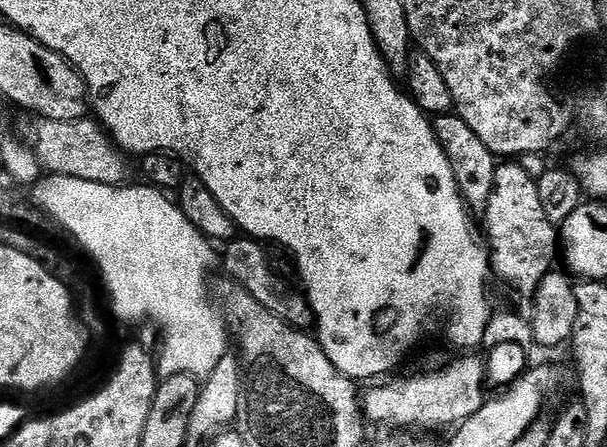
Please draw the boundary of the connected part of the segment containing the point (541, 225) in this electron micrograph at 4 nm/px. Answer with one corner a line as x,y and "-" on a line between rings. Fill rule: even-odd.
507,160
502,164
496,165
495,183
493,184
493,196
489,196
489,204
485,211
487,217
487,234
485,230
485,242
489,247
489,270
495,274
512,290
515,294
527,300
534,299
539,290
541,280
549,273
552,273
551,266
557,262
557,247
561,242
561,234
557,229
556,223
545,216
545,211
541,204
540,196
537,192
537,179
529,176
525,168
519,166
518,161

